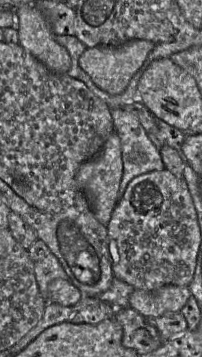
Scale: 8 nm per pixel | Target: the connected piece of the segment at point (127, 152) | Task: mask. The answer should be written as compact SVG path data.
M122 108L111 109L111 115L122 150L123 174L118 190L119 200L133 178L165 167L159 149L150 140L137 116Z

